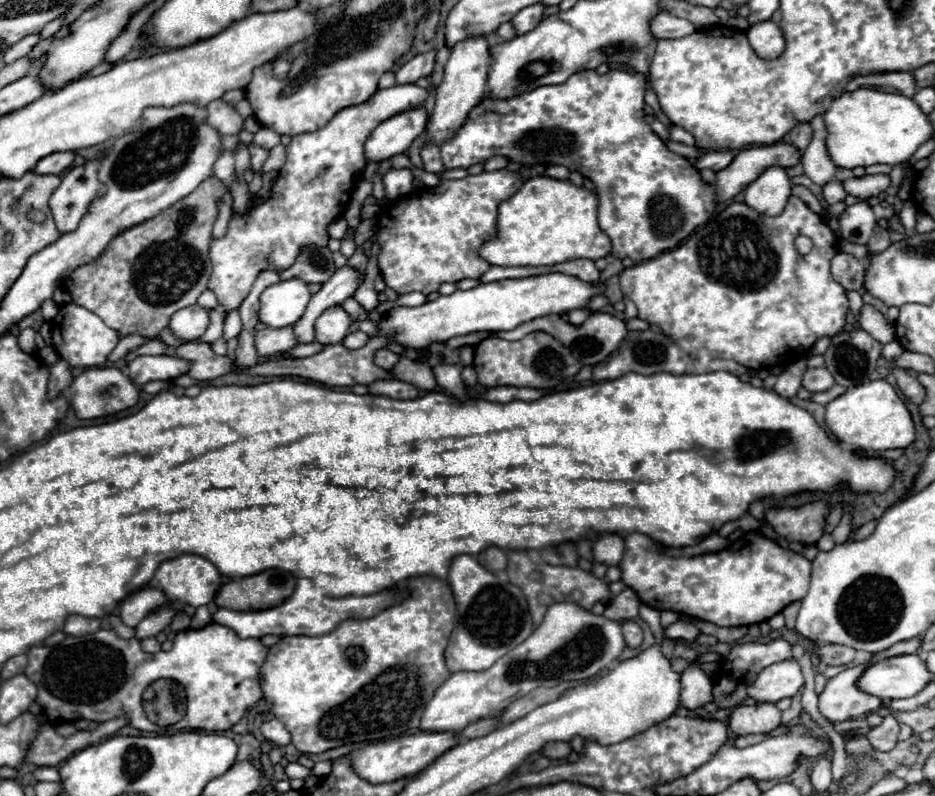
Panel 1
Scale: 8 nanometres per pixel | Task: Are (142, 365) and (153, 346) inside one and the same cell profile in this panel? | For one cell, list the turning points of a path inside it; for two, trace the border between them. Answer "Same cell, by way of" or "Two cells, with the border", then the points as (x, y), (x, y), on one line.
Two cells, with the border (128, 363), (131, 360), (134, 360), (138, 355), (176, 355)

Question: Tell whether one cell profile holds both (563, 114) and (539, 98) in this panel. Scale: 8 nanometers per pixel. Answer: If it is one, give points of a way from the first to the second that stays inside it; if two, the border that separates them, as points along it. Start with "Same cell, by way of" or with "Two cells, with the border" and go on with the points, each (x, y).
Same cell, by way of (557, 97), (547, 90)

